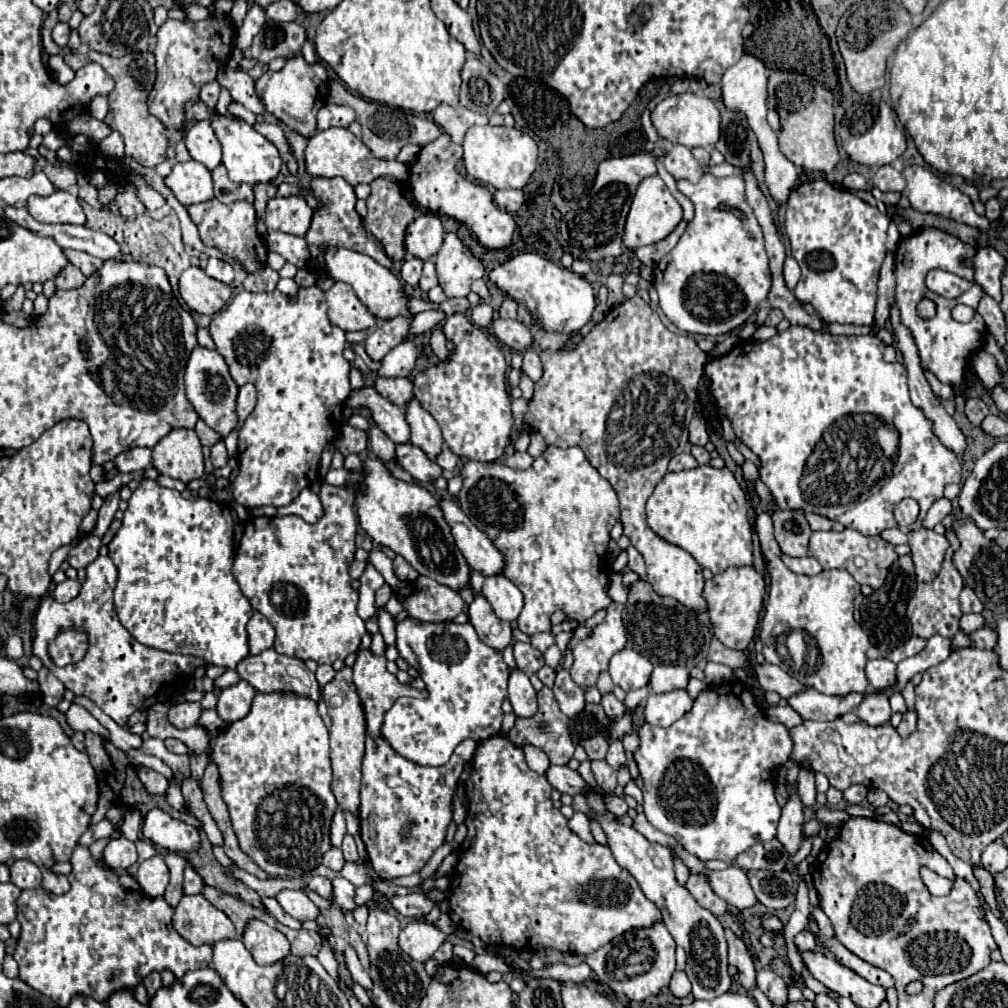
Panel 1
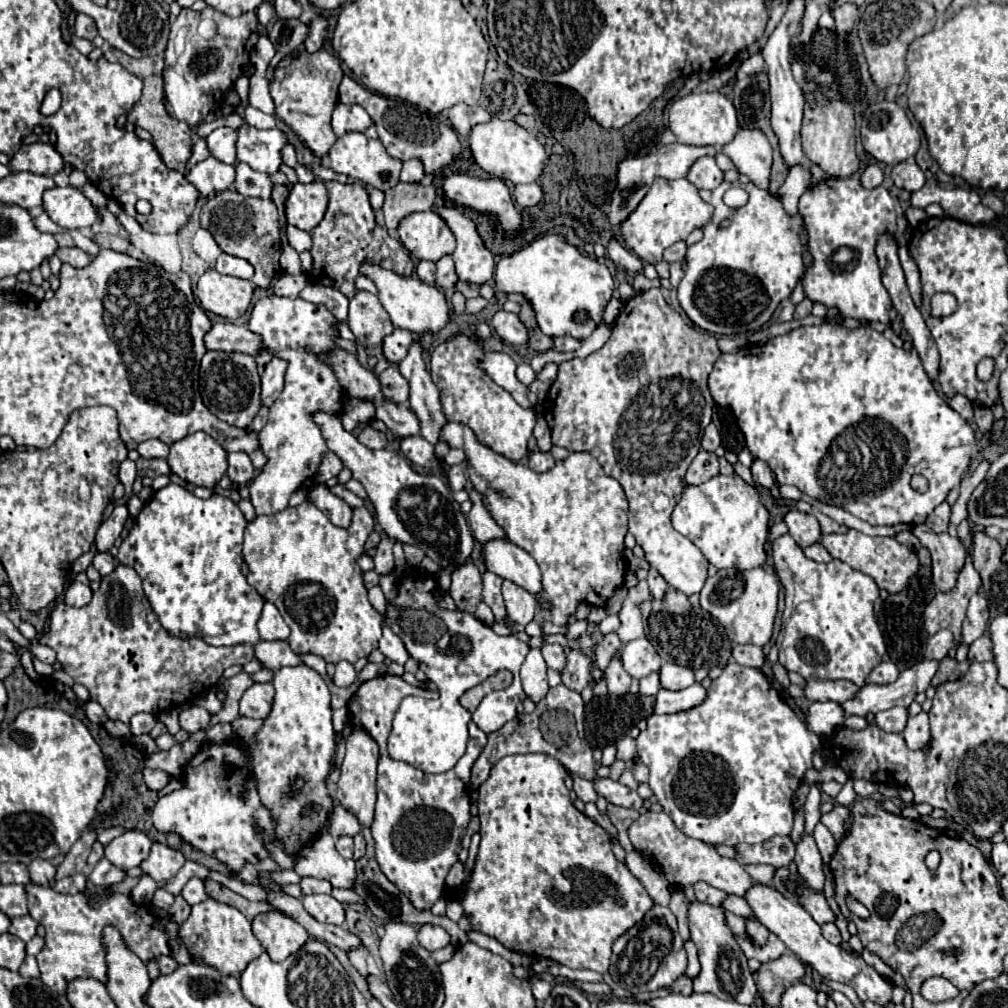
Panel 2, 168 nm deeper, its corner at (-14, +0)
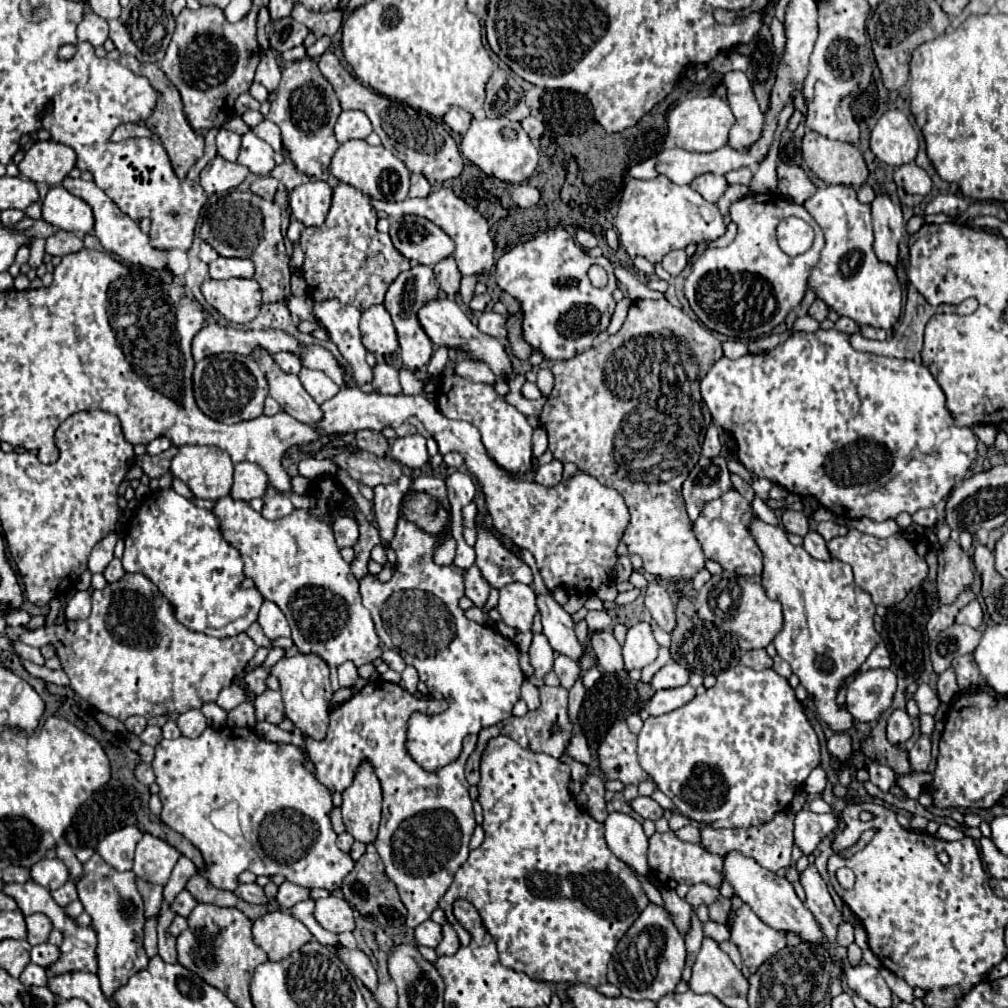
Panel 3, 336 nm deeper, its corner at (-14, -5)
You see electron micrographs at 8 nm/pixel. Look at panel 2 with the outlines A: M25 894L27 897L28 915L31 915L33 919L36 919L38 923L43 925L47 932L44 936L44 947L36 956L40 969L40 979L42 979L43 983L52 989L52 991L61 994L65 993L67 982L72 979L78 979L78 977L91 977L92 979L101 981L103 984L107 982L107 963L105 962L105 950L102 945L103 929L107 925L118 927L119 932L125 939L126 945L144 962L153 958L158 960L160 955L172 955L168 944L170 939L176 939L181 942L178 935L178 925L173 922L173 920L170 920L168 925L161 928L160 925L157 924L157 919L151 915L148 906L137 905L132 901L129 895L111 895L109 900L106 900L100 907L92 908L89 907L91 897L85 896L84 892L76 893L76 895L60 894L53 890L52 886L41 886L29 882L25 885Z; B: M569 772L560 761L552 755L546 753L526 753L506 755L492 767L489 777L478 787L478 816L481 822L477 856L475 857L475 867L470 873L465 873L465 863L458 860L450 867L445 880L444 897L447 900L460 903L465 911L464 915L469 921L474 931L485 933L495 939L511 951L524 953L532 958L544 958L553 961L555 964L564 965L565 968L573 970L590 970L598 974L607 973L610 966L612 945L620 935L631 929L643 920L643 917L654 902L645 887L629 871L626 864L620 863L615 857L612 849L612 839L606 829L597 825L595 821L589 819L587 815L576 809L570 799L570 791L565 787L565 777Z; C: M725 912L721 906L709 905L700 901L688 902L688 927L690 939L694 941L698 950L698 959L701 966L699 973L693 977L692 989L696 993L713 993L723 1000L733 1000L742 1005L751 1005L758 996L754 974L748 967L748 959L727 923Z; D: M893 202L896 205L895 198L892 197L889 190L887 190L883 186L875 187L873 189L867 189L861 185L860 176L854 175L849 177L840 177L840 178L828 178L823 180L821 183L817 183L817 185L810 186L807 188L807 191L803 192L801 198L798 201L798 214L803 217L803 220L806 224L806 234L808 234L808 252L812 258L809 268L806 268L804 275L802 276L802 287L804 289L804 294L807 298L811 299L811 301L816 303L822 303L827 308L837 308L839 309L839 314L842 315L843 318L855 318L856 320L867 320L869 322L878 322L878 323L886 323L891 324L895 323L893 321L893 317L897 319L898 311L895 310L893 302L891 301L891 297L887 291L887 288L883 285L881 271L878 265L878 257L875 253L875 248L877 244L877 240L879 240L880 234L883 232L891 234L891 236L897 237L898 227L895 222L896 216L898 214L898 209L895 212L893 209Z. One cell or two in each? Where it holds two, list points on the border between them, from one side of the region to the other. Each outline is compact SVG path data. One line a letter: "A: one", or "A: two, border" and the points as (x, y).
A: one
B: one
C: one
D: one

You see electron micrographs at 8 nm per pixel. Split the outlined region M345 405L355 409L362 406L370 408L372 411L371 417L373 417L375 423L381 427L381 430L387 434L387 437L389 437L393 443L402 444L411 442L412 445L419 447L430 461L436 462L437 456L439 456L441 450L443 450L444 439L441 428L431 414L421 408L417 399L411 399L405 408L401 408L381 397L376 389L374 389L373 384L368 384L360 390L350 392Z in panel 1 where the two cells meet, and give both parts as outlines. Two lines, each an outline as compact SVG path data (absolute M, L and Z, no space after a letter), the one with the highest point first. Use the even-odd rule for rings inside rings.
M373 384L350 392L345 405L355 409L362 406L370 408L372 411L371 417L393 443L410 442L411 428L407 423L404 408L393 405L387 399L381 397L374 389Z
M414 398L405 406L404 412L411 428L411 444L419 447L430 461L436 462L444 447L444 439L437 421L428 411L421 408Z

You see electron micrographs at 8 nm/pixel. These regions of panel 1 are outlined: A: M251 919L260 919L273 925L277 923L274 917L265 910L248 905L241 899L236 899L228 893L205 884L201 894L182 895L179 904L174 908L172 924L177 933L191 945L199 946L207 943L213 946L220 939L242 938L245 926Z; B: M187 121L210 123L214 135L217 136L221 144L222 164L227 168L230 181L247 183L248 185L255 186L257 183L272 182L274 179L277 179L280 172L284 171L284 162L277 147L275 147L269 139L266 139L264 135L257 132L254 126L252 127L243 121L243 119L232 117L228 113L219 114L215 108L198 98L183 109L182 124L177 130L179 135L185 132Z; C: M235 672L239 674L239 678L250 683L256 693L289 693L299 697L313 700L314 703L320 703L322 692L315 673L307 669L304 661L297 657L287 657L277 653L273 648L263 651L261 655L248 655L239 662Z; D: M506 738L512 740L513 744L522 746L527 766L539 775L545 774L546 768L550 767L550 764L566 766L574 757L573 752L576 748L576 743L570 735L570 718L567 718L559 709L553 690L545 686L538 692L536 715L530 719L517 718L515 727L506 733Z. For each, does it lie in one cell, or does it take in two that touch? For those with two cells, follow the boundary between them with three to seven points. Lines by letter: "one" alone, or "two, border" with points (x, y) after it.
A: two, border (201, 894), (230, 920), (234, 926), (236, 937)
B: one
C: one
D: two, border (522, 746), (525, 743), (530, 743), (540, 748), (550, 763)

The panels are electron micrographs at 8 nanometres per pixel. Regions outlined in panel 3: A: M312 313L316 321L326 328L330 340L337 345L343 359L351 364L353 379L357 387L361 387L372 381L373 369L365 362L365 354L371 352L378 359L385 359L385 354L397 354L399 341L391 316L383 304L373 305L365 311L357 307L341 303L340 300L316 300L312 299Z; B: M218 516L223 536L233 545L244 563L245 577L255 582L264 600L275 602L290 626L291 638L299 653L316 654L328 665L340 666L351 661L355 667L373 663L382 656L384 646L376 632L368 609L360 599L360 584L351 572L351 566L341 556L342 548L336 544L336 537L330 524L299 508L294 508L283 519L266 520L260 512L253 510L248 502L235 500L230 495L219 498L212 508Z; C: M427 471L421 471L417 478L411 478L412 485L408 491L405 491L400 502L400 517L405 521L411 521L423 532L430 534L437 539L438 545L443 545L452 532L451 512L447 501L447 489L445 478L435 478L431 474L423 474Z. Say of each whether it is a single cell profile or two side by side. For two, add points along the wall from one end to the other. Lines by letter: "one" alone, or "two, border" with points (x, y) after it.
A: two, border (361, 311), (358, 324), (360, 341), (368, 351)
B: one
C: two, border (409, 489), (430, 494), (442, 506), (449, 509)

